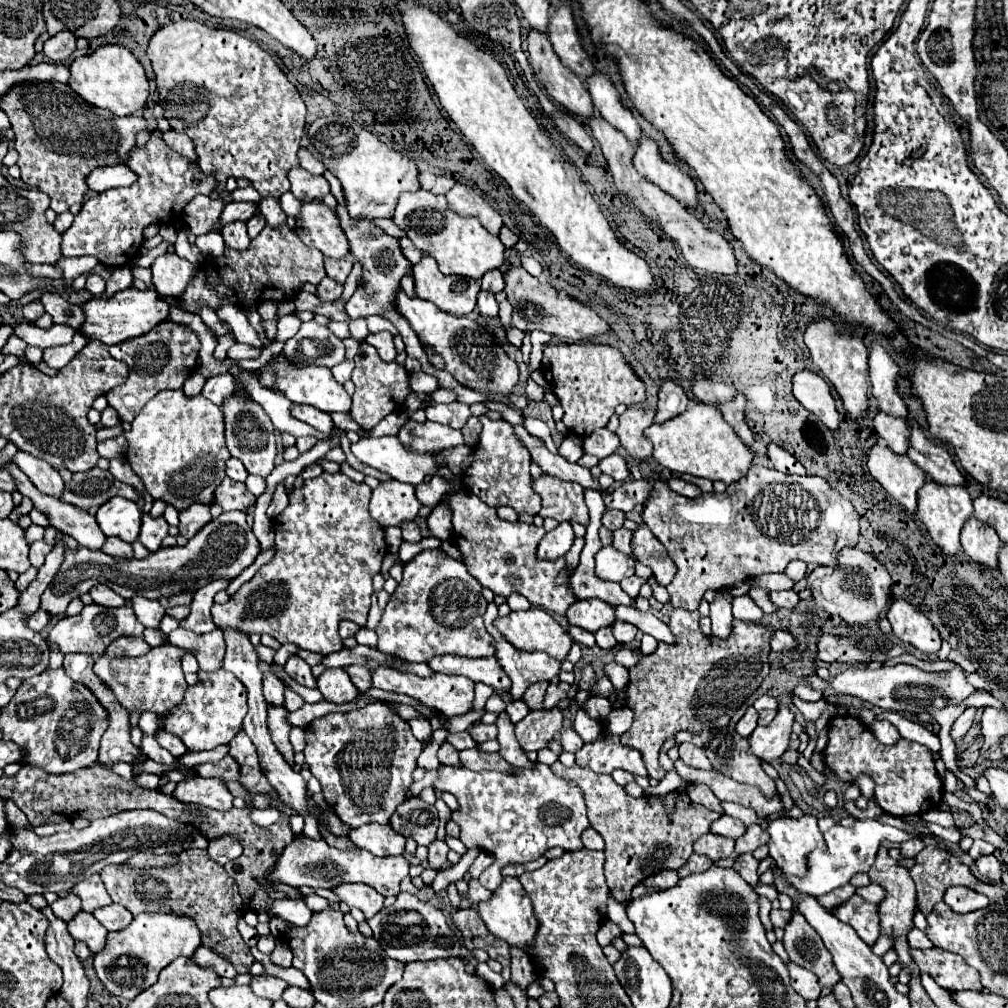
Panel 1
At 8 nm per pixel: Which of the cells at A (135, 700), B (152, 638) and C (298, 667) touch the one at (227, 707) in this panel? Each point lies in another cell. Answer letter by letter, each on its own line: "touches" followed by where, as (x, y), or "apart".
A: touches (177, 704)
B: apart
C: apart

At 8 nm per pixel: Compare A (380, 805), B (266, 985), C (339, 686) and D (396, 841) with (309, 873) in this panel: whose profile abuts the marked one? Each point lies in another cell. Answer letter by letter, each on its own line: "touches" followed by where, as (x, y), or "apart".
A: apart
B: apart
C: apart
D: touches (378, 855)

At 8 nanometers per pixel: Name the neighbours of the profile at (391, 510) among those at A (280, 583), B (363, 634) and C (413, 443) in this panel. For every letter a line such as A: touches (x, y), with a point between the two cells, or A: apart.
A: touches (369, 512)
B: apart
C: apart

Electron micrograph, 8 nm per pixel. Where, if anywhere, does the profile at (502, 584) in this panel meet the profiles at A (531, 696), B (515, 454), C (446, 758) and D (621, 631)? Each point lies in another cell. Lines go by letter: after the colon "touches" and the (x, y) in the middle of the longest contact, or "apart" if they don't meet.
A: apart
B: touches (480, 498)
C: apart
D: apart

